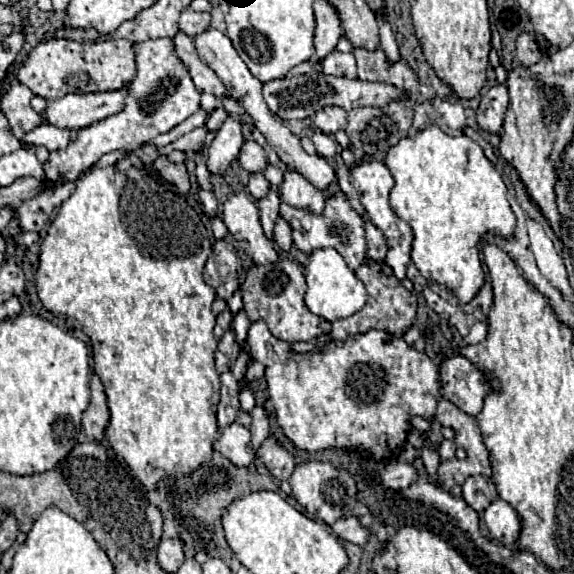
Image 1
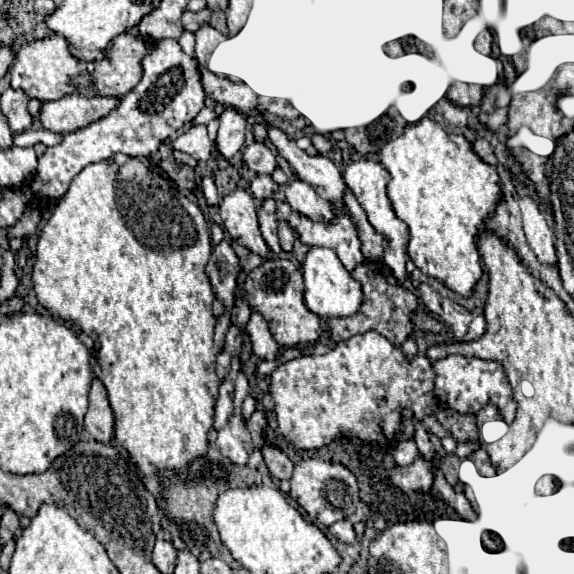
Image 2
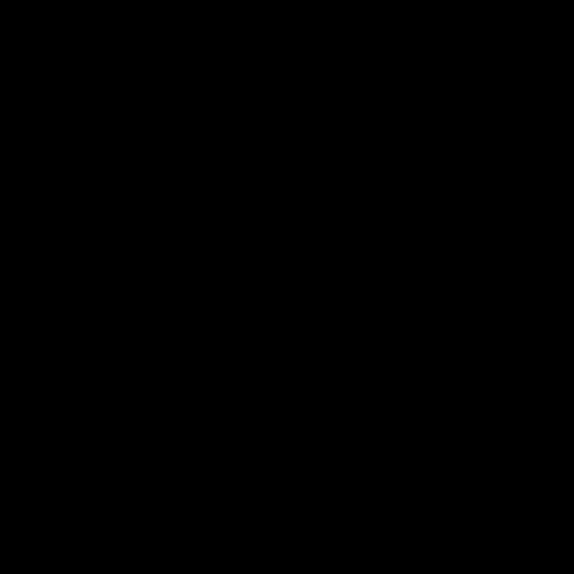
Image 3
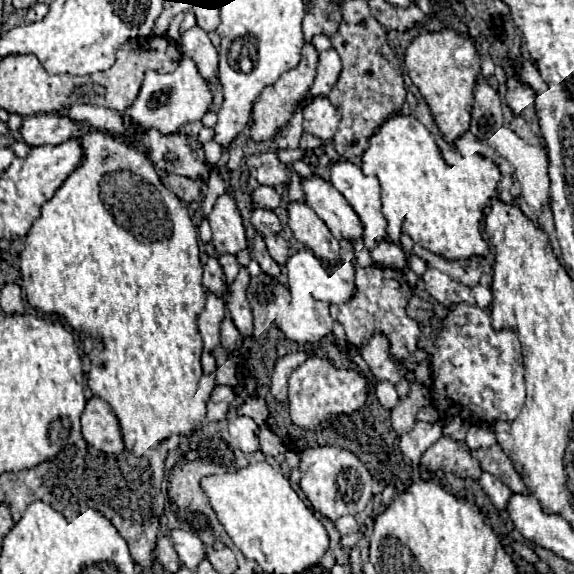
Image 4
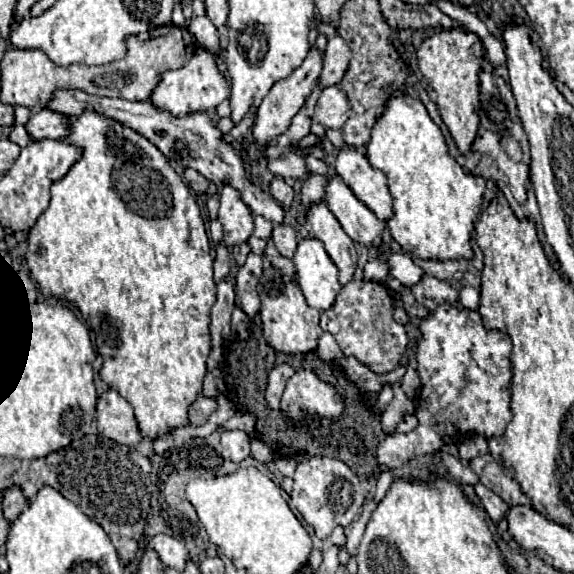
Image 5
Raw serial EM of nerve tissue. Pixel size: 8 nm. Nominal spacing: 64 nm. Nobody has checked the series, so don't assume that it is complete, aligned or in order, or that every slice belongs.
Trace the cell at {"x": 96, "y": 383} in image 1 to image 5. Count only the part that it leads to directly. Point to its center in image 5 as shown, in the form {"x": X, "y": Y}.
{"x": 115, "y": 420}

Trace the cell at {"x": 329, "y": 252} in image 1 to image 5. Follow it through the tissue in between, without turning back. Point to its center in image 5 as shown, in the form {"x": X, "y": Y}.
{"x": 319, "y": 280}

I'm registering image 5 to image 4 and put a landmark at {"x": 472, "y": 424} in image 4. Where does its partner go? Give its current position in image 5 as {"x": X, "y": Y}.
{"x": 462, "y": 433}

